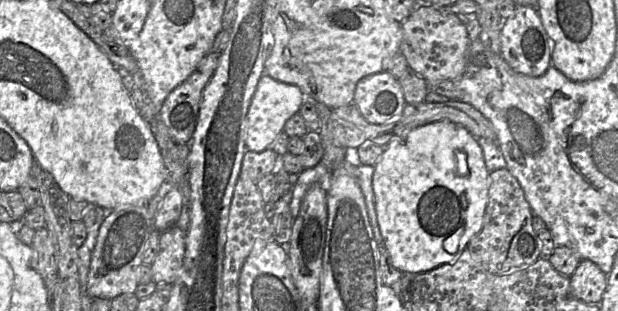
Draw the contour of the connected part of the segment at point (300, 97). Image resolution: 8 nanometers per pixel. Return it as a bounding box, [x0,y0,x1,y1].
[245,73,306,152]

